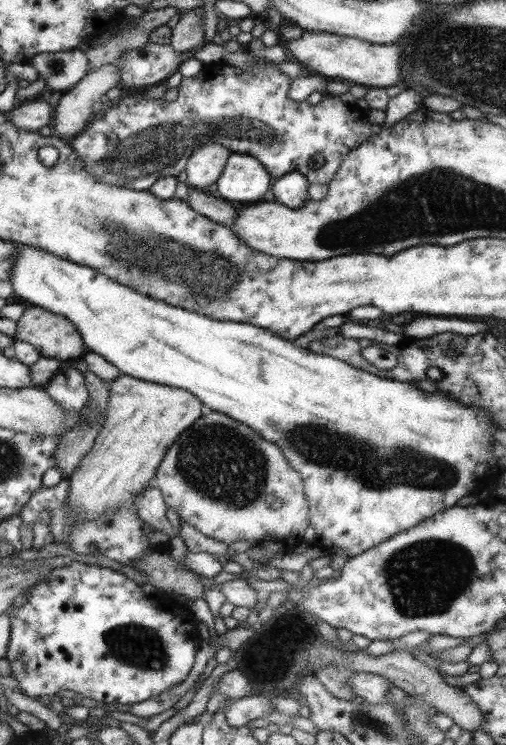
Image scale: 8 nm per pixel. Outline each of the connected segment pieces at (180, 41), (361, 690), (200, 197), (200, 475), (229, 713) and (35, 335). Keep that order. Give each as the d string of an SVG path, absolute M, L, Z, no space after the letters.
M201 10L181 12L181 20L171 30L169 46L173 46L183 56L193 54L207 44L203 32L205 30L203 30L203 12Z
M369 672L353 674L347 678L347 682L349 682L349 688L355 696L361 696L361 700L365 704L373 704L373 706L383 704L387 688L391 688L391 682L387 678L377 676L377 674L369 674Z
M189 190L185 204L193 208L193 212L209 218L211 222L217 222L219 226L227 226L233 230L233 220L235 220L235 208L231 208L227 202L213 198L205 190Z
M207 412L195 420L195 424L189 426L181 436L177 436L175 444L165 452L165 458L161 460L153 478L163 494L165 508L177 512L183 522L195 526L197 532L211 540L217 540L225 546L235 540L245 540L249 548L259 548L263 554L273 556L277 552L291 554L303 548L301 538L307 526L311 526L311 514L301 474L289 466L289 460L281 454L277 444L265 440L253 428L221 412Z
M245 696L239 700L225 700L221 706L221 712L225 716L225 722L233 728L247 726L253 720L263 718L267 712L275 712L267 698L263 696Z
M25 308L13 342L29 342L41 358L71 362L83 358L81 334L73 322L41 308Z

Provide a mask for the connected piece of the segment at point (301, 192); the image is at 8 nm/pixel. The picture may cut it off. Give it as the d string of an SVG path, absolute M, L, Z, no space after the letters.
M289 172L273 182L273 196L277 204L283 204L287 208L303 208L309 202L309 182L299 172Z

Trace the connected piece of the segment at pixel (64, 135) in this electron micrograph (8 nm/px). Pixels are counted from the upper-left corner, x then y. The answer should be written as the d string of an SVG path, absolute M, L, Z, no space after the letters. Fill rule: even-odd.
M111 62L111 64L105 64L105 66L101 66L101 68L89 70L89 74L83 76L83 78L75 84L75 88L71 88L71 90L67 90L65 94L57 96L57 98L53 100L53 132L57 134L57 138L69 142L69 140L73 140L75 136L79 136L79 134L87 128L89 120L93 118L91 106L93 106L95 102L99 102L99 98L101 98L109 88L113 88L113 86L117 86L117 84L119 84L117 66L115 66L115 62Z

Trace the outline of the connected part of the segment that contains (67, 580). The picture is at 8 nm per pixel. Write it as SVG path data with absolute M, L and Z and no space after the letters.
M67 562L63 568L55 568L51 570L45 578L37 580L35 584L31 584L27 590L27 600L25 604L17 606L17 608L11 608L9 610L9 624L11 624L11 638L9 638L9 648L7 648L7 658L9 664L11 664L11 678L17 680L21 692L25 696L31 696L31 698L39 698L39 696L45 696L45 694L55 694L59 690L73 690L75 694L83 696L85 700L93 700L97 704L105 704L105 706L111 706L111 704L121 704L121 706L133 706L133 704L139 704L143 700L149 700L157 694L161 694L163 690L169 690L171 686L177 686L179 682L185 680L189 668L193 666L193 658L195 658L195 652L197 652L197 630L195 630L195 616L189 614L189 610L185 608L183 612L175 614L173 608L169 606L161 606L153 600L149 600L145 596L145 592L133 584L129 578L125 578L123 574L115 572L115 570L109 570L109 568L101 568L101 566L87 566L87 564L79 564L79 562Z

